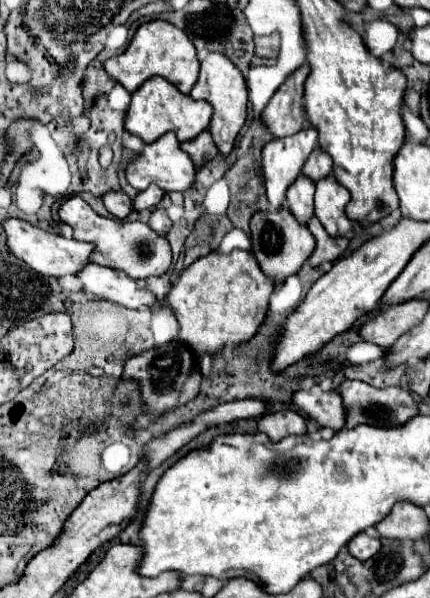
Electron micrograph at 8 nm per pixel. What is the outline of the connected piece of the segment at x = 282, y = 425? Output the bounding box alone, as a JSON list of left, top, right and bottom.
[258,409,306,441]

